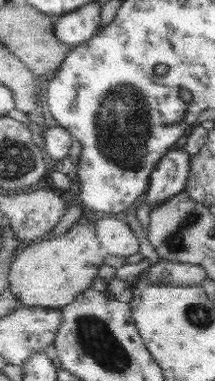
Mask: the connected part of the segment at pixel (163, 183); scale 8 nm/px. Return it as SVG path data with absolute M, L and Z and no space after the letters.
M180 143L162 157L157 169L151 174L151 186L146 194L150 209L184 191L190 171L191 156Z

